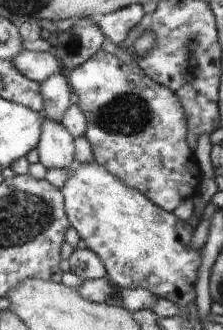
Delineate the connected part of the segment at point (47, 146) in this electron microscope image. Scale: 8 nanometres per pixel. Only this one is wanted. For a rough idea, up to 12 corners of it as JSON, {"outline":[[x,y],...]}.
{"outline":[[43,115],[36,149],[46,169],[75,164],[74,137]]}

